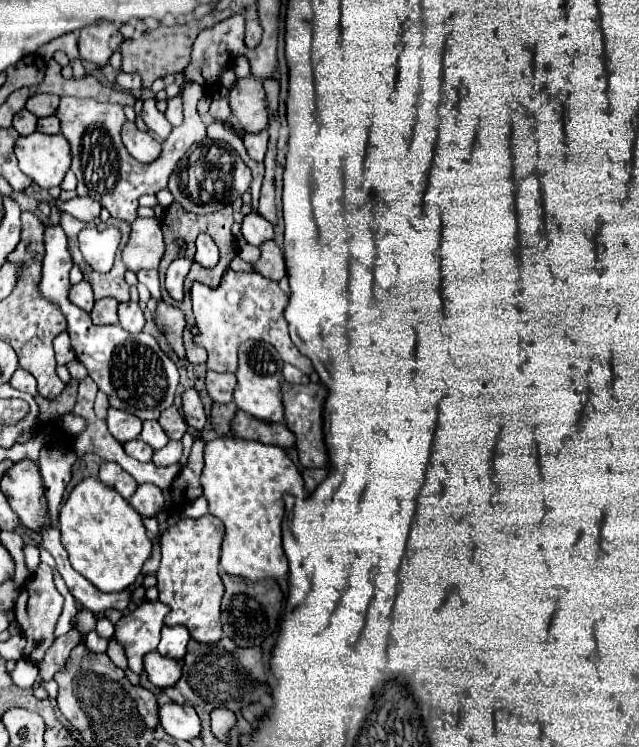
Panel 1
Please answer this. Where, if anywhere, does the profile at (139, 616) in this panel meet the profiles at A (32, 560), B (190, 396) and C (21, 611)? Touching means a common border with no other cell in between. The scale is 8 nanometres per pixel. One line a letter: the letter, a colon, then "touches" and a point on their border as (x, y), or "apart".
A: apart
B: apart
C: apart

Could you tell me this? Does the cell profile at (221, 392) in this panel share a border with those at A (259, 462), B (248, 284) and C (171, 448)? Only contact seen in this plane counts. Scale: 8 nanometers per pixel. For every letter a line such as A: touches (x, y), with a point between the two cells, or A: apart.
A: apart
B: touches (221, 372)
C: apart

